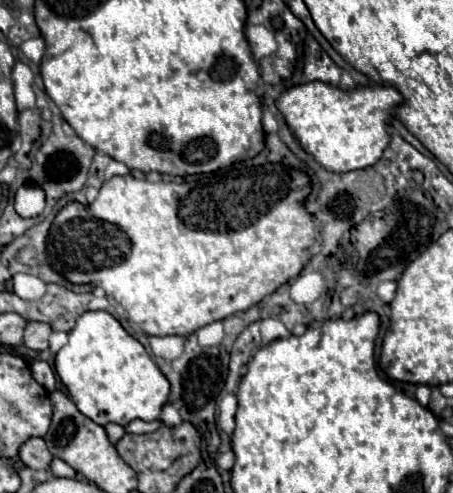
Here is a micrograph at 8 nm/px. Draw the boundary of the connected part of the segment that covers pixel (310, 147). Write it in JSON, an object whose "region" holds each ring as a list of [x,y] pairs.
{"region":[[[299,84],[297,88],[285,90],[275,106],[303,150],[325,170],[343,174],[373,166],[381,158],[389,144],[389,116],[401,100],[403,98],[395,88],[379,84],[357,86],[349,92],[333,88],[331,84]]]}

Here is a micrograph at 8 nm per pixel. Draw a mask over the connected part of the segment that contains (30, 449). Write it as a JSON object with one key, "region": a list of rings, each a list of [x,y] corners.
{"region":[[[43,438],[27,440],[19,454],[21,454],[21,460],[33,470],[45,470],[47,472],[51,466],[51,460],[53,460],[53,454],[47,450]]]}

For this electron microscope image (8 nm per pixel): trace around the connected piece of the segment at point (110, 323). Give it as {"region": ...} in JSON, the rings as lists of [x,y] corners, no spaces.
{"region":[[[85,312],[69,332],[69,342],[55,356],[55,370],[75,406],[93,422],[129,424],[135,418],[157,420],[169,396],[169,380],[145,352],[107,312]]]}

